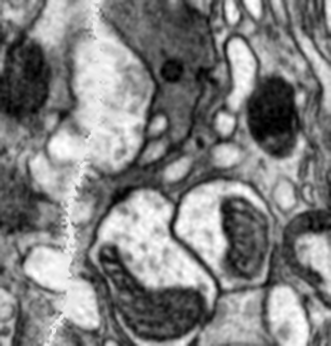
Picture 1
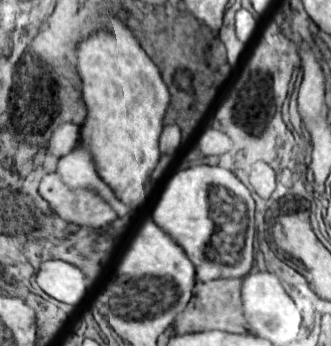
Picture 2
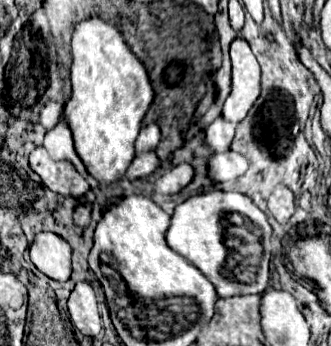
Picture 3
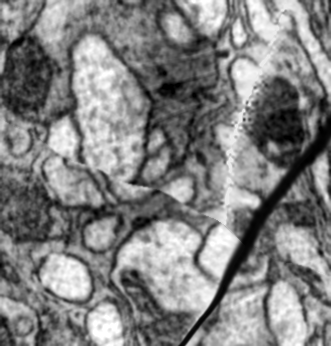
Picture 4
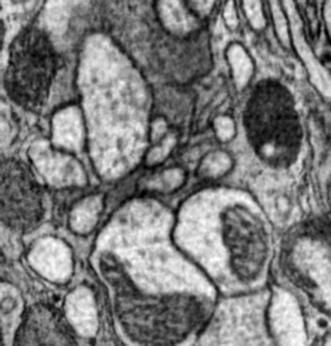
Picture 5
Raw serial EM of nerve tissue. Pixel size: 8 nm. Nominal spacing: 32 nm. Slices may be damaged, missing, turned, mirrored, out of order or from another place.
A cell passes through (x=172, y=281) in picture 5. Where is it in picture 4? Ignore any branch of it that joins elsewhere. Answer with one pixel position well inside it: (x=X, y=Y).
(x=179, y=319)

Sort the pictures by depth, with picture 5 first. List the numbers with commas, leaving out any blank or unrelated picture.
5, 4, 1, 3, 2

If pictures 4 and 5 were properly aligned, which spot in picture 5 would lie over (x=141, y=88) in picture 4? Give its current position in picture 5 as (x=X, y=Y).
(x=144, y=78)

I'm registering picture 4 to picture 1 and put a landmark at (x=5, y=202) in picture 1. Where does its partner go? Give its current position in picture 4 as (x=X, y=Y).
(x=16, y=208)

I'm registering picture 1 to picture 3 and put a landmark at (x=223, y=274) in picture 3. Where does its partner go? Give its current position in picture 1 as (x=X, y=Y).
(x=225, y=268)

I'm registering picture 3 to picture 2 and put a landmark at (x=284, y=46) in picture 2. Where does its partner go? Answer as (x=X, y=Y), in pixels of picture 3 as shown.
(x=304, y=73)

